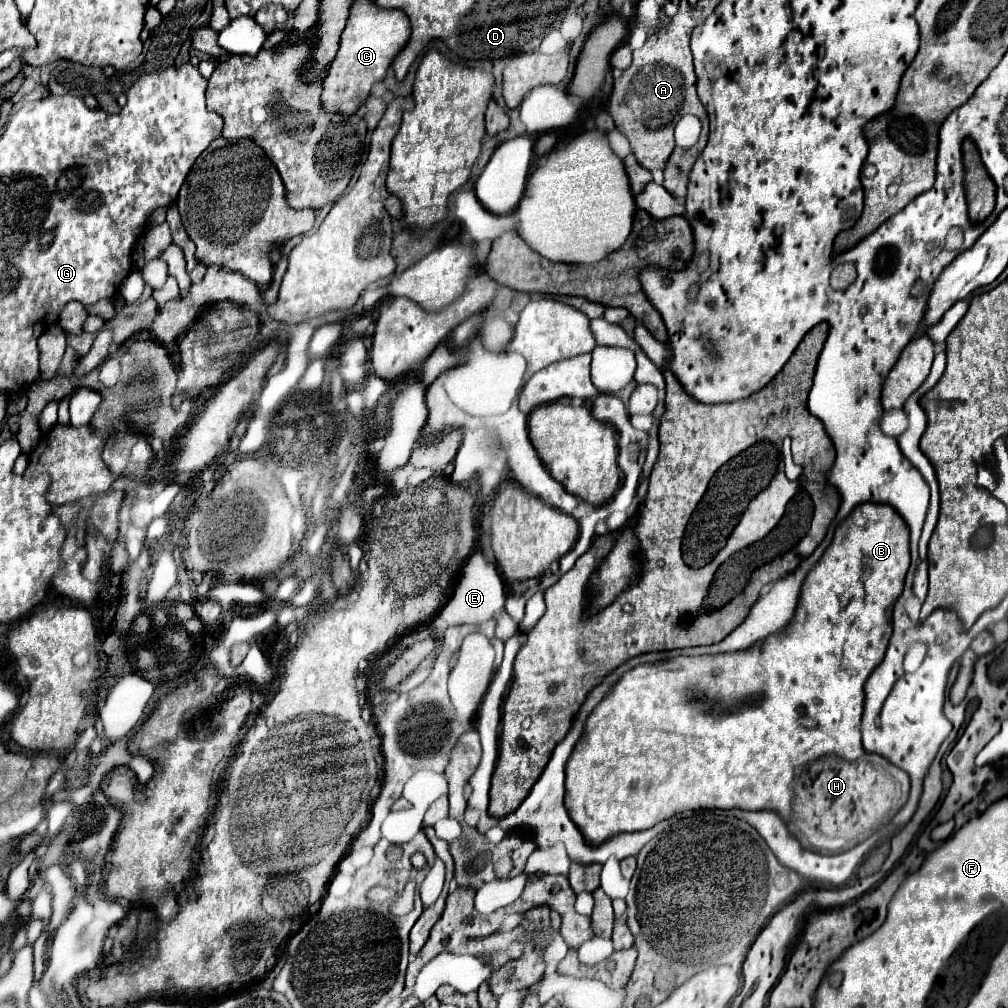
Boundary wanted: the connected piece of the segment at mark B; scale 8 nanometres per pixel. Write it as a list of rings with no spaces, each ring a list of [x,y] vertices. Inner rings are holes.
[[[862,503],[836,527],[830,547],[824,551],[822,559],[808,573],[802,585],[802,595],[800,595],[796,615],[784,631],[770,635],[768,639],[760,641],[758,645],[746,651],[702,655],[702,657],[676,657],[676,659],[658,661],[658,663],[644,663],[628,671],[588,717],[584,735],[576,743],[566,765],[566,809],[570,811],[572,807],[570,817],[580,827],[584,837],[590,843],[598,845],[600,841],[606,841],[612,835],[644,831],[676,813],[694,811],[694,809],[748,809],[748,811],[772,809],[780,813],[784,819],[790,819],[792,799],[794,799],[792,779],[794,779],[796,767],[812,763],[814,759],[828,753],[834,753],[842,759],[856,759],[856,757],[864,757],[866,753],[860,739],[860,719],[864,711],[864,683],[868,675],[876,669],[876,665],[880,665],[880,661],[884,659],[884,653],[892,635],[892,609],[904,589],[904,577],[908,567],[910,567],[910,529],[906,521],[890,505]],[[802,711],[804,711],[804,717],[816,719],[816,727],[806,729],[800,725]]]

